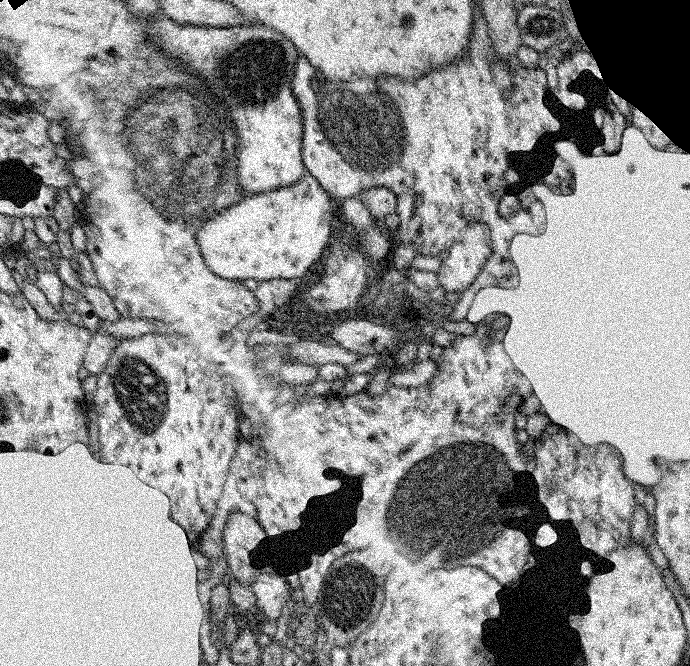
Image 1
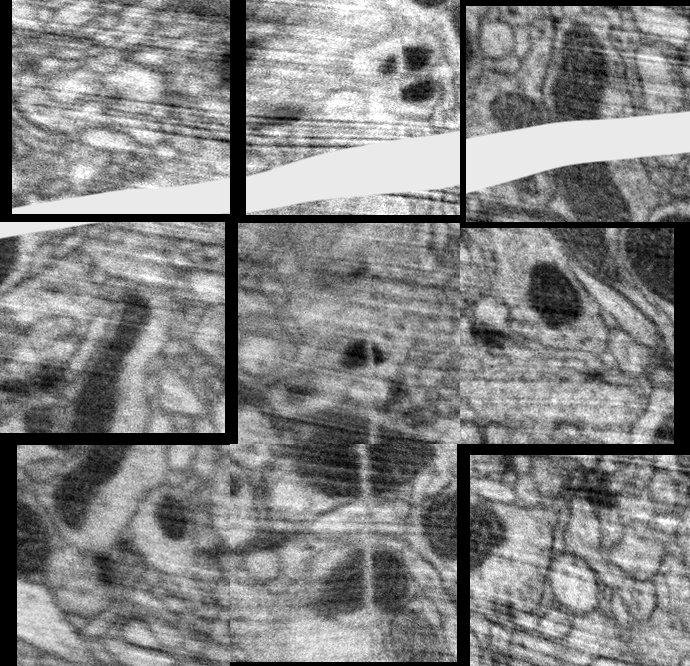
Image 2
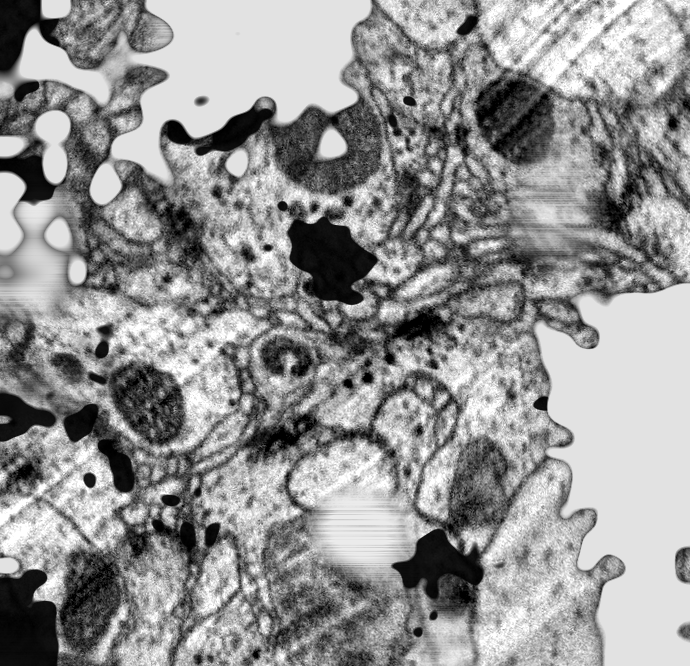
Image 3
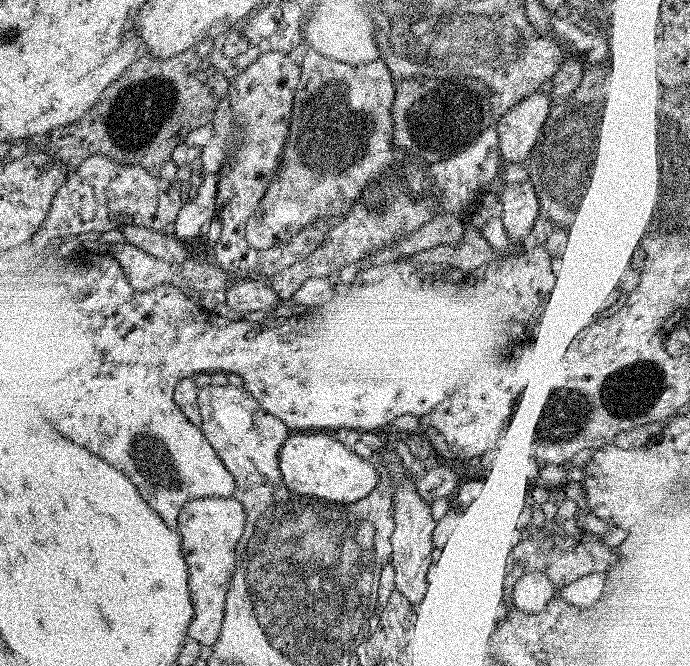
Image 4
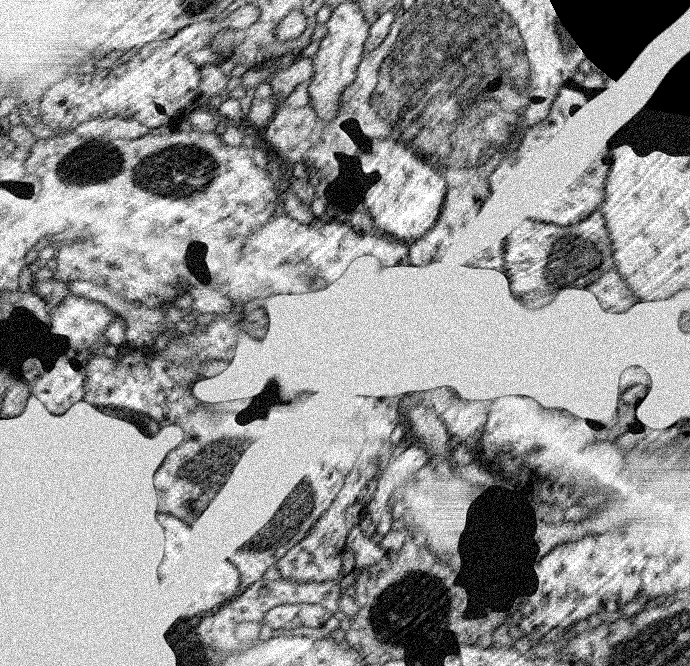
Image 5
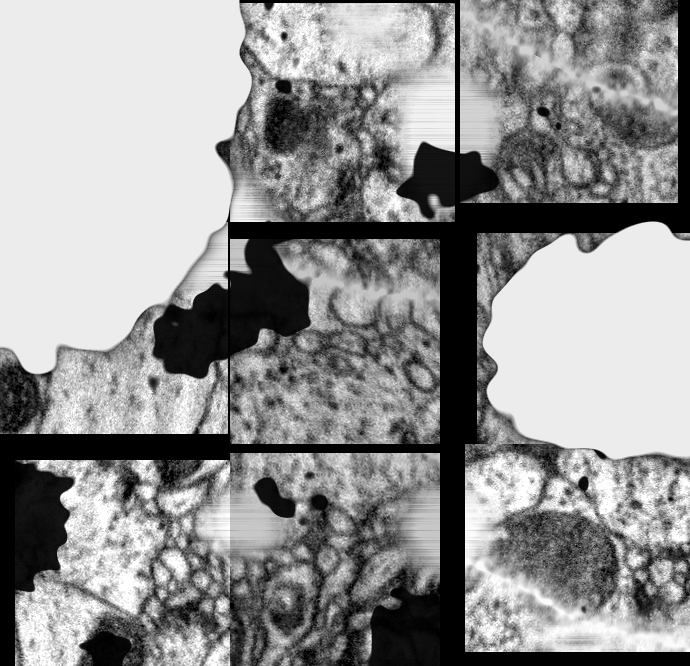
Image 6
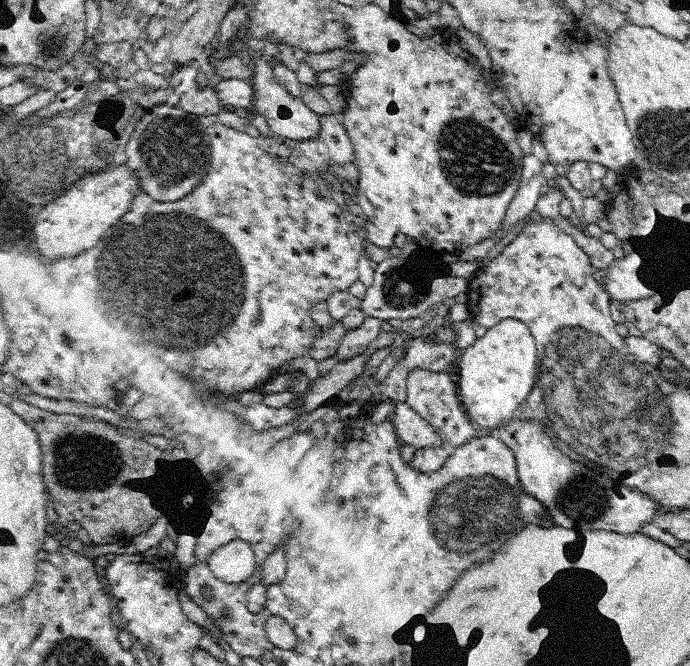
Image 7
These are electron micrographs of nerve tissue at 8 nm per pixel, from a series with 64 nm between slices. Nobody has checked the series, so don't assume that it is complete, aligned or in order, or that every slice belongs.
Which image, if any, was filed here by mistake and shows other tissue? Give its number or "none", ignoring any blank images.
2

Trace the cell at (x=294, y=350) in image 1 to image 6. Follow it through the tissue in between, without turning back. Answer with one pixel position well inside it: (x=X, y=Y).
(x=348, y=572)

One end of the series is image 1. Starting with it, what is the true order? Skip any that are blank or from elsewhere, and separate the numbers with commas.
1, 6, 7, 3, 5, 4

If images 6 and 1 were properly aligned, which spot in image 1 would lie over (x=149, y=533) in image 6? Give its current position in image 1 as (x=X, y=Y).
(x=64, y=345)

